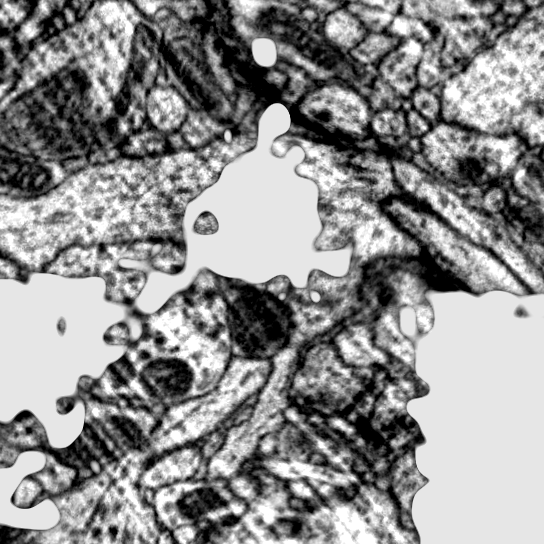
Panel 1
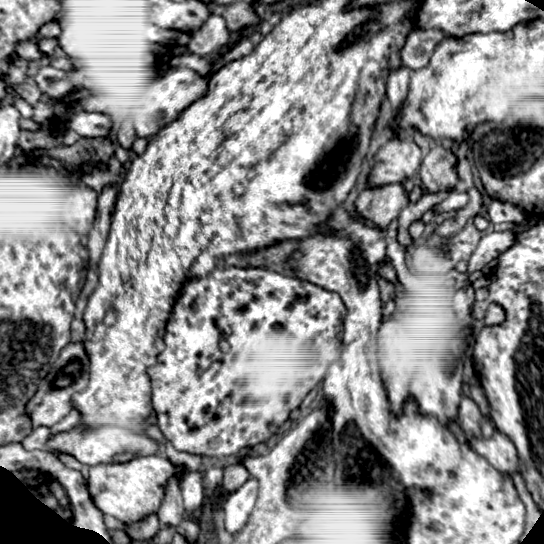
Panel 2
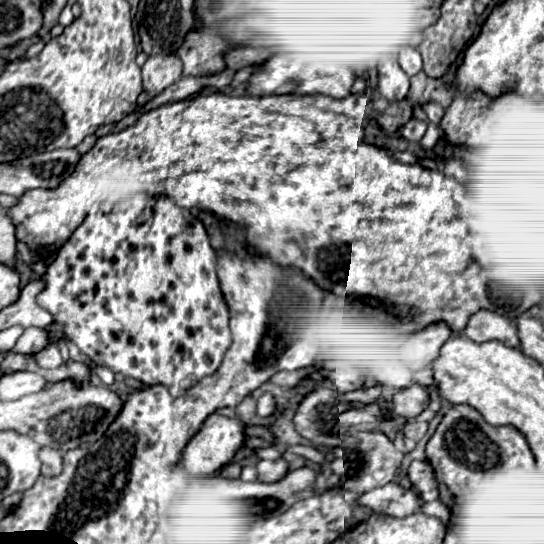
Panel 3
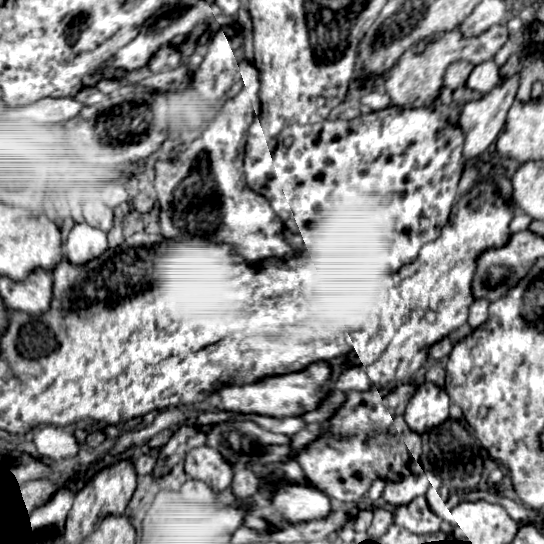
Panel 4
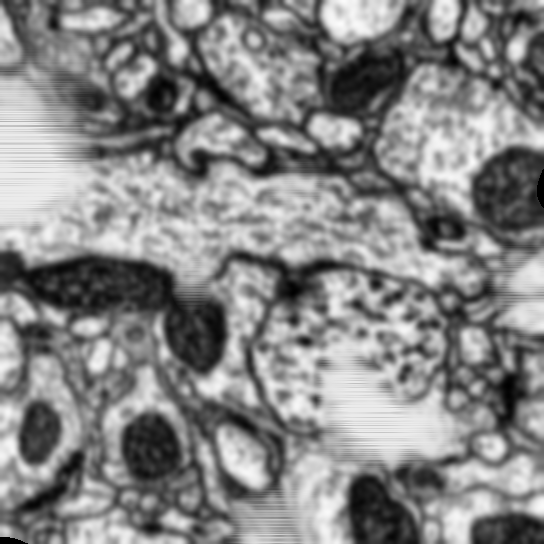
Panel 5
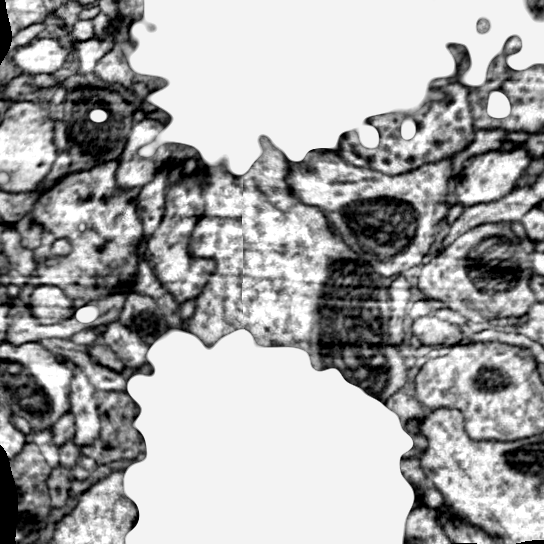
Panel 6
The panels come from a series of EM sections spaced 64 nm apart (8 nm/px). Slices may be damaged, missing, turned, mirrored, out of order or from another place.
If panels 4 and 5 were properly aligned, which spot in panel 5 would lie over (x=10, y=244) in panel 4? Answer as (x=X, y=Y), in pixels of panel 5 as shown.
(x=12, y=344)

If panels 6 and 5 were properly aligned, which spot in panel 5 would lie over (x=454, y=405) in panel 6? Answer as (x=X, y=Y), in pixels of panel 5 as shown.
(x=18, y=380)

